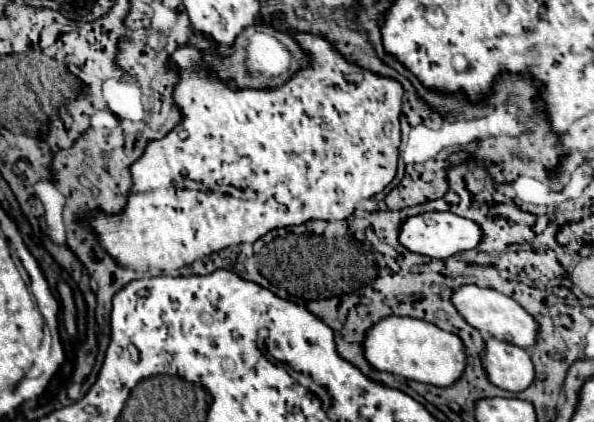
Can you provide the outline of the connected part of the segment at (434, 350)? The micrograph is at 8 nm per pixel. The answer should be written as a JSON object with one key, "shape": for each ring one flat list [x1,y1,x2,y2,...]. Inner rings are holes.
{"shape":[[387,317,375,323,367,331,363,347,365,359,375,369,437,387,451,387,455,381,459,381,467,363,465,345,455,333,443,331,433,323,413,317]]}

